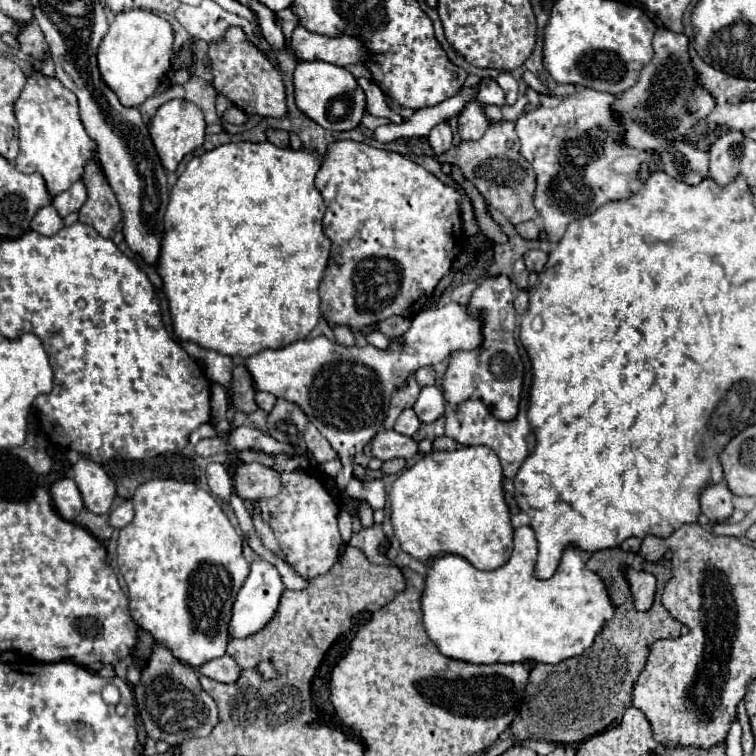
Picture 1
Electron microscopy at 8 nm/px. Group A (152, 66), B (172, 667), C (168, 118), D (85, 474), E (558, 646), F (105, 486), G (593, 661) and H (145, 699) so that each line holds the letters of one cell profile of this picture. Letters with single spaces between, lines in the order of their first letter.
A
B H
C
D F
E
G

